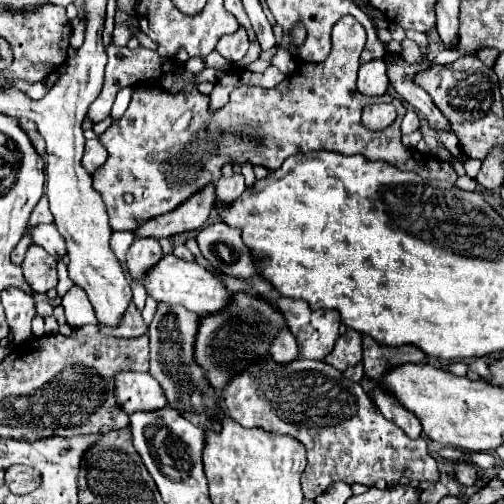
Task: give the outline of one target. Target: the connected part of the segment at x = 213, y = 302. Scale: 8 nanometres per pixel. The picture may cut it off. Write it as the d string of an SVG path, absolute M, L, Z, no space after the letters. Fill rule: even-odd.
M166 254L160 258L158 264L154 264L150 270L142 274L142 284L156 302L164 302L170 306L184 306L186 310L192 310L196 314L210 314L222 310L230 300L230 290L224 288L224 284L212 276L212 272L204 270L196 262L180 260L174 254Z

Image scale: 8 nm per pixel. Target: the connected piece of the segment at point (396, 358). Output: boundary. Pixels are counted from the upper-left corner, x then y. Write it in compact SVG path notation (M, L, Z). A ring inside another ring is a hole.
M364 336L362 348L364 348L364 374L368 378L380 378L382 372L386 372L386 368L390 366L398 366L406 362L422 362L426 358L426 354L414 348L412 344L384 346L370 336Z

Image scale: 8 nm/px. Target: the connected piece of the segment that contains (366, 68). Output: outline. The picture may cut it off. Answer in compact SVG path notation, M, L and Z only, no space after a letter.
M370 60L358 70L358 90L366 96L380 96L388 88L386 64L382 60Z

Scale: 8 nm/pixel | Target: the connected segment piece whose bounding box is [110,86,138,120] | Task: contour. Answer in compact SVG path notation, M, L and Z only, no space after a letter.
M126 86L126 88L122 88L122 90L118 92L116 102L114 102L114 106L112 106L112 112L110 112L114 120L118 120L118 118L122 116L122 112L128 108L128 102L130 102L132 92L134 92L136 88L138 88L138 86Z

